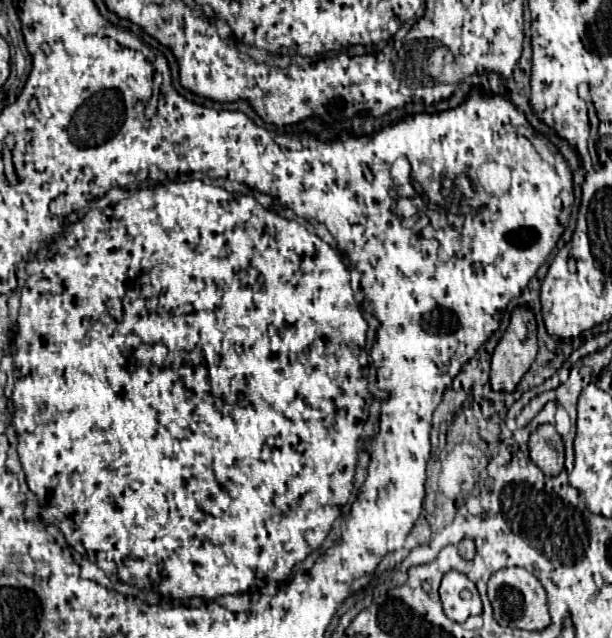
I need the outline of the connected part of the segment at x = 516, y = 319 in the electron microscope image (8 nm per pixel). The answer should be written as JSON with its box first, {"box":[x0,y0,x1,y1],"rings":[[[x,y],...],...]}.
{"box":[490,307,538,393],"rings":[[[518,307],[512,313],[510,325],[508,325],[504,337],[500,339],[500,343],[496,345],[494,355],[492,355],[492,373],[490,373],[492,389],[494,391],[512,393],[516,389],[516,385],[520,383],[520,379],[530,369],[532,361],[536,359],[536,351],[538,351],[538,343],[536,343],[536,319],[534,319],[532,311],[528,311],[526,307]]]}

